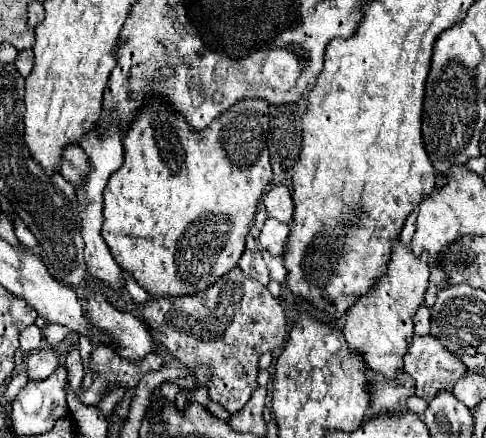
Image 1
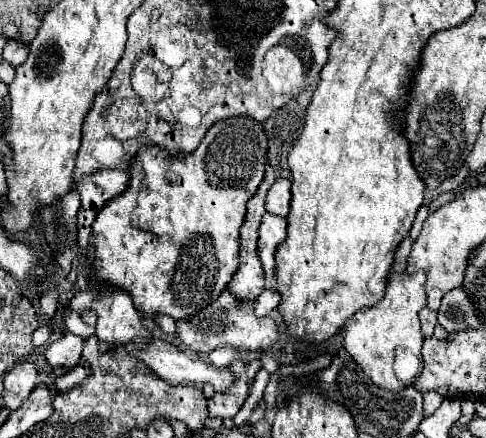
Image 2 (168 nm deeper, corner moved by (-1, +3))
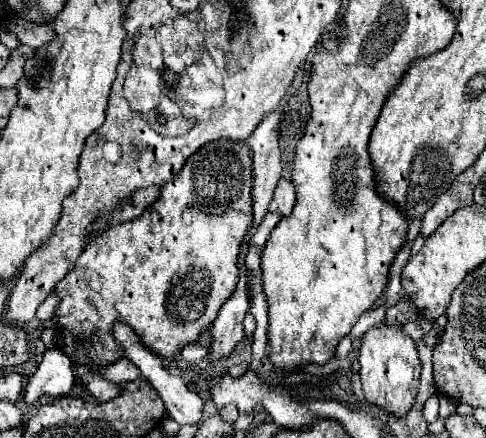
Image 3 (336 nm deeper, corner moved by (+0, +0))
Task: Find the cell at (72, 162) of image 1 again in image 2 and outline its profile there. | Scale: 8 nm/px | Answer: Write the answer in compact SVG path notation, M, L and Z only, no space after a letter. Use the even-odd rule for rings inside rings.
M107 169L85 175L79 179L79 195L81 207L77 213L77 243L79 247L87 245L91 225L97 213L105 207L107 201L121 195L129 185L129 173L123 169Z

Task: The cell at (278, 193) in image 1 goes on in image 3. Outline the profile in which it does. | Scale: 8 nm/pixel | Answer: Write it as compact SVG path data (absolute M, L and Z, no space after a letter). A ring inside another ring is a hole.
M280 180L276 190L274 190L274 198L270 202L270 212L278 212L282 216L288 216L294 208L296 196L294 196L294 186L290 180Z

